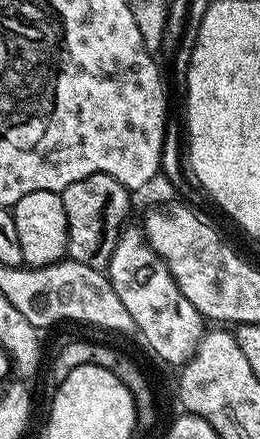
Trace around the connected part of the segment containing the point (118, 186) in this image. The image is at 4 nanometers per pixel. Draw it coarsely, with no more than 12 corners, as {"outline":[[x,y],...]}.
{"outline":[[109,174],[61,193],[67,256],[105,270],[132,193]]}

